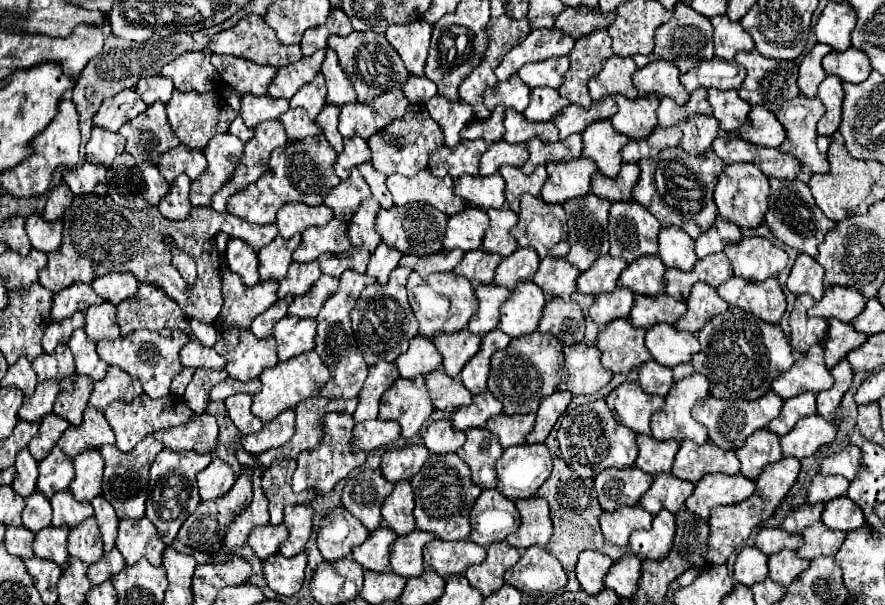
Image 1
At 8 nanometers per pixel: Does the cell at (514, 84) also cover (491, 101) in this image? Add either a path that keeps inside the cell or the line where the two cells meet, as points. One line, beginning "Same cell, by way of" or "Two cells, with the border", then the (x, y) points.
Same cell, by way of (503, 93)

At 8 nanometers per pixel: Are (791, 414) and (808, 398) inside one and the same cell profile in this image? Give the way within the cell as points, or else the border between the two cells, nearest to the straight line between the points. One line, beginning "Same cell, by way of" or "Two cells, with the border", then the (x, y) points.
Same cell, by way of (795, 403)

